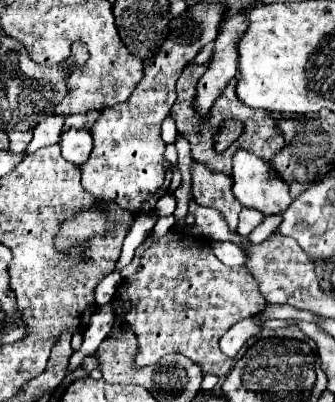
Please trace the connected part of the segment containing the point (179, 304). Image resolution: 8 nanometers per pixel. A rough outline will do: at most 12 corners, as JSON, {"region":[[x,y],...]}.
{"region":[[170,231],[120,283],[136,367],[182,353],[222,377],[220,337],[266,299],[246,267]]}

